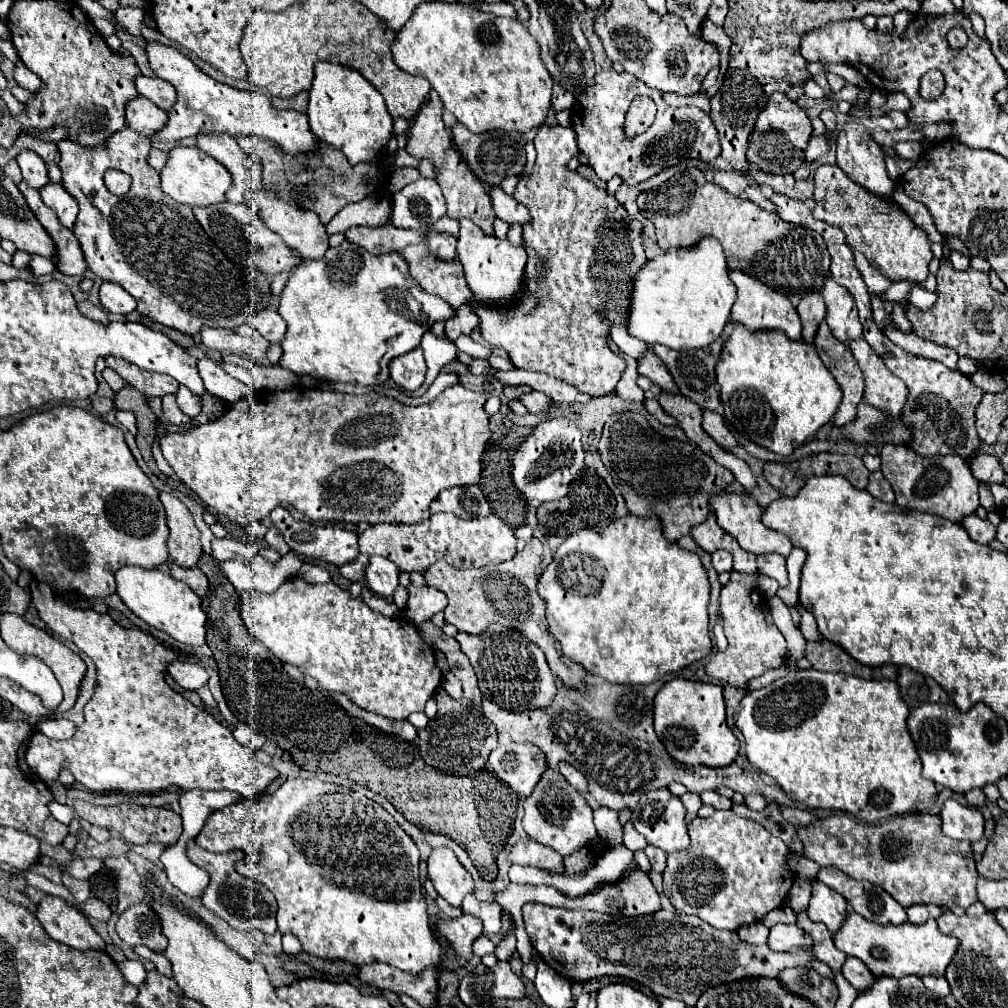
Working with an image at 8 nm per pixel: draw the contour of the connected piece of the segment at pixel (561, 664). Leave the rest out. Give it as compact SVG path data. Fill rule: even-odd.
M530 539L526 547L518 551L510 561L494 563L478 569L456 569L450 567L446 561L436 561L428 565L422 571L422 575L430 587L446 593L448 597L448 605L444 609L446 623L452 623L458 627L458 631L470 635L482 633L494 621L518 629L530 641L540 645L540 649L546 653L552 673L558 679L566 681L566 685L576 685L582 689L584 687L582 677L586 671L580 669L570 657L566 657L560 651L558 641L546 629L546 617L544 617L546 607L542 605L542 599L536 593L536 583L538 583L536 569L540 567L540 561L542 561L542 543L538 539Z

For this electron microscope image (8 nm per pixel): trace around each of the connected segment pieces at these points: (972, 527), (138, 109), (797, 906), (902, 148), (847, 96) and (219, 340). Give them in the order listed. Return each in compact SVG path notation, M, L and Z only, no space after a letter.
M978 515L964 517L962 527L968 531L970 539L974 539L976 543L992 543L996 539L996 527L988 519L980 519Z
M136 97L126 105L126 127L144 137L152 137L154 133L164 129L166 121L168 115L144 97Z
M798 879L798 881L792 885L792 889L790 889L788 907L794 909L794 911L806 909L806 907L808 907L810 893L812 893L812 881L802 881L802 879Z
M916 141L896 143L896 145L894 145L894 151L896 151L896 155L900 155L900 157L904 157L904 159L914 159L914 161L918 161L918 157L922 157L922 145L916 143Z
M844 85L842 91L838 91L838 93L828 93L826 97L832 99L832 101L842 101L842 99L844 99L844 101L848 101L848 103L854 103L856 95L858 95L858 87L856 87L856 85Z
M248 323L234 329L202 329L202 345L210 351L226 351L242 357L250 357L254 363L266 359L270 343Z

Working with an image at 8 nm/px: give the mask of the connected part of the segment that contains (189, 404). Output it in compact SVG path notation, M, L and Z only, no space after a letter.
M178 389L176 393L176 399L178 399L178 407L182 413L186 413L188 417L196 417L202 409L200 405L200 397L194 397L194 393L190 393L188 389Z

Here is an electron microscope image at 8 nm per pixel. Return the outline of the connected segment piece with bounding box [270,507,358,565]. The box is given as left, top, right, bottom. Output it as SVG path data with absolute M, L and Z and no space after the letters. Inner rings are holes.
M278 507L270 513L274 527L280 529L280 533L284 535L286 543L290 545L292 551L296 551L298 555L306 555L306 557L314 557L318 561L328 561L334 565L344 565L350 563L356 555L358 555L358 541L356 541L356 533L346 531L346 529L336 529L336 527L322 527L316 525L312 521L296 521L288 509Z

